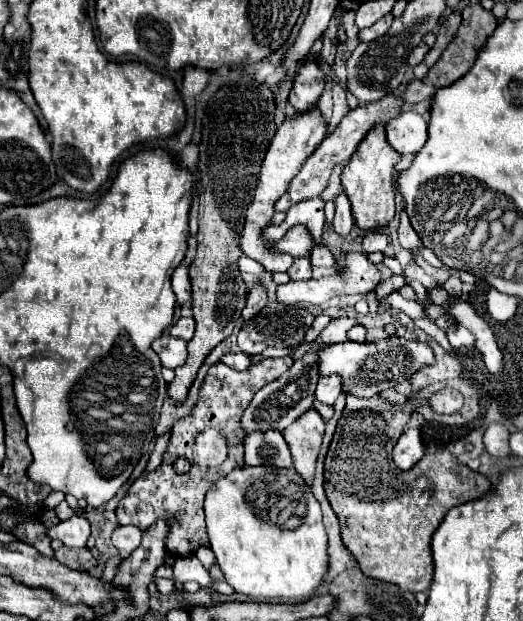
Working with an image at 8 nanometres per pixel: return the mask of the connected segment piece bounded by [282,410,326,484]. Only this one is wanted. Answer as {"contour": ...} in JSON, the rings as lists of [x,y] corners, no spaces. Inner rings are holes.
{"contour":[[[308,410],[294,424],[290,424],[282,434],[290,446],[294,470],[304,478],[306,484],[314,482],[316,460],[324,438],[324,420],[316,410]]]}

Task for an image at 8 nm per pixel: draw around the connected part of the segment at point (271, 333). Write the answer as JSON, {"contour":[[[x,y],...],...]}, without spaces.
{"contour":[[[268,302],[266,308],[256,318],[246,322],[244,328],[238,332],[238,346],[244,354],[260,354],[260,350],[264,350],[268,346],[274,346],[274,348],[298,346],[304,340],[306,330],[312,326],[312,322],[314,322],[314,314],[306,308]]]}

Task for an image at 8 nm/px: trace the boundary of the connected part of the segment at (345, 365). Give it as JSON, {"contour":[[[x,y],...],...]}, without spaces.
{"contour":[[[404,336],[384,338],[376,342],[342,342],[332,344],[318,352],[318,372],[320,378],[324,376],[340,376],[342,378],[342,394],[354,394],[358,398],[372,398],[382,394],[386,388],[394,388],[400,382],[406,382],[420,366],[432,364],[434,354],[432,350],[418,342]]]}

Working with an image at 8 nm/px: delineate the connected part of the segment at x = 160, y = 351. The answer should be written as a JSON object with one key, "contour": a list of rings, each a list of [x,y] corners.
{"contour":[[[162,334],[152,342],[152,350],[158,354],[164,368],[178,368],[186,362],[186,342],[182,338],[174,338],[170,334]]]}

